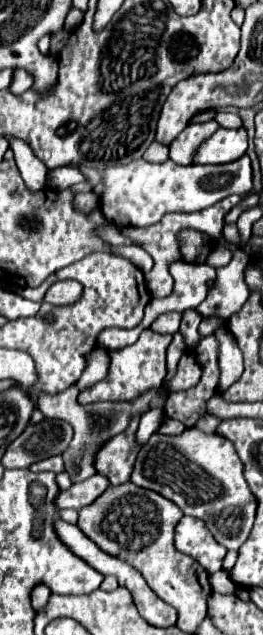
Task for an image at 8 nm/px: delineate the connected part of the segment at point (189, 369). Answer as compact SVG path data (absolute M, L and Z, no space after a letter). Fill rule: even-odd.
M183 354L183 358L179 360L179 368L175 378L171 380L171 392L175 390L187 390L191 386L195 386L201 378L201 366L195 360L195 354Z

